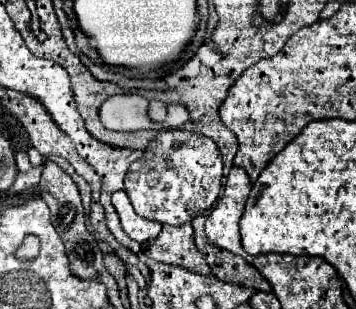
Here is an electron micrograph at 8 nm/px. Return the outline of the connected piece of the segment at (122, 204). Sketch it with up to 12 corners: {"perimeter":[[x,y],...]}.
{"perimeter":[[125,190],[113,194],[121,226],[135,242],[159,236],[161,224],[143,220]]}

